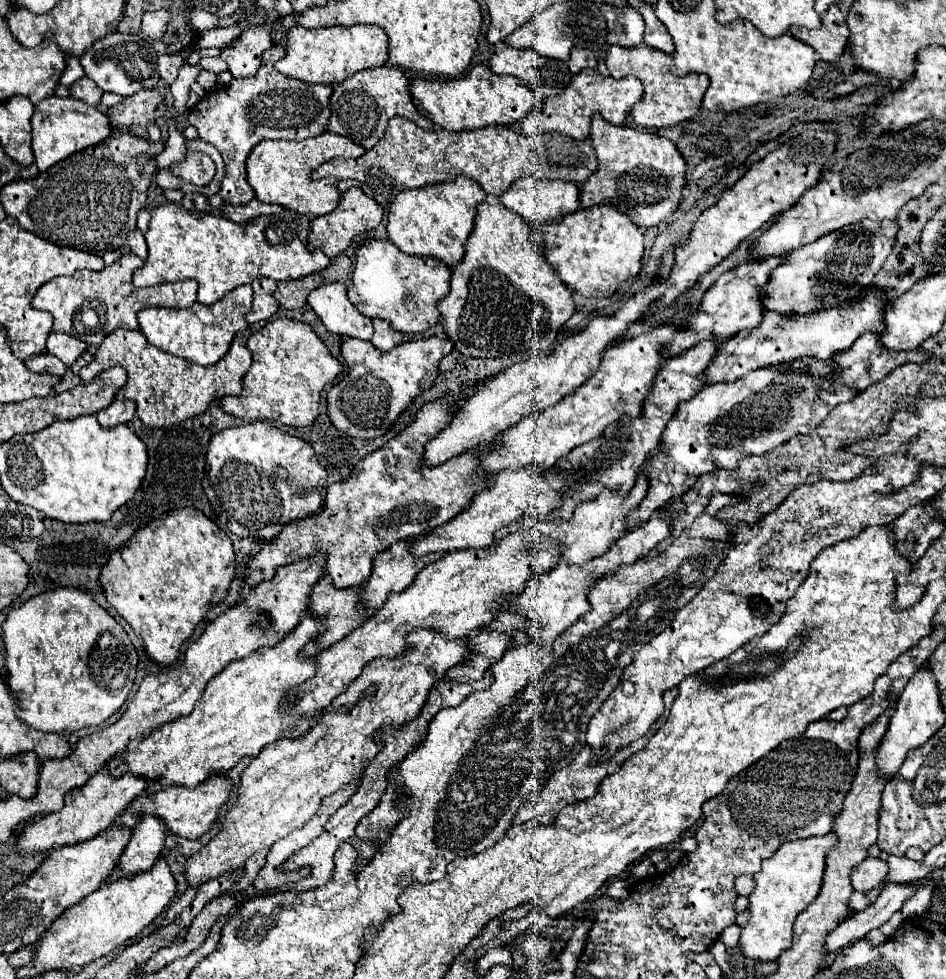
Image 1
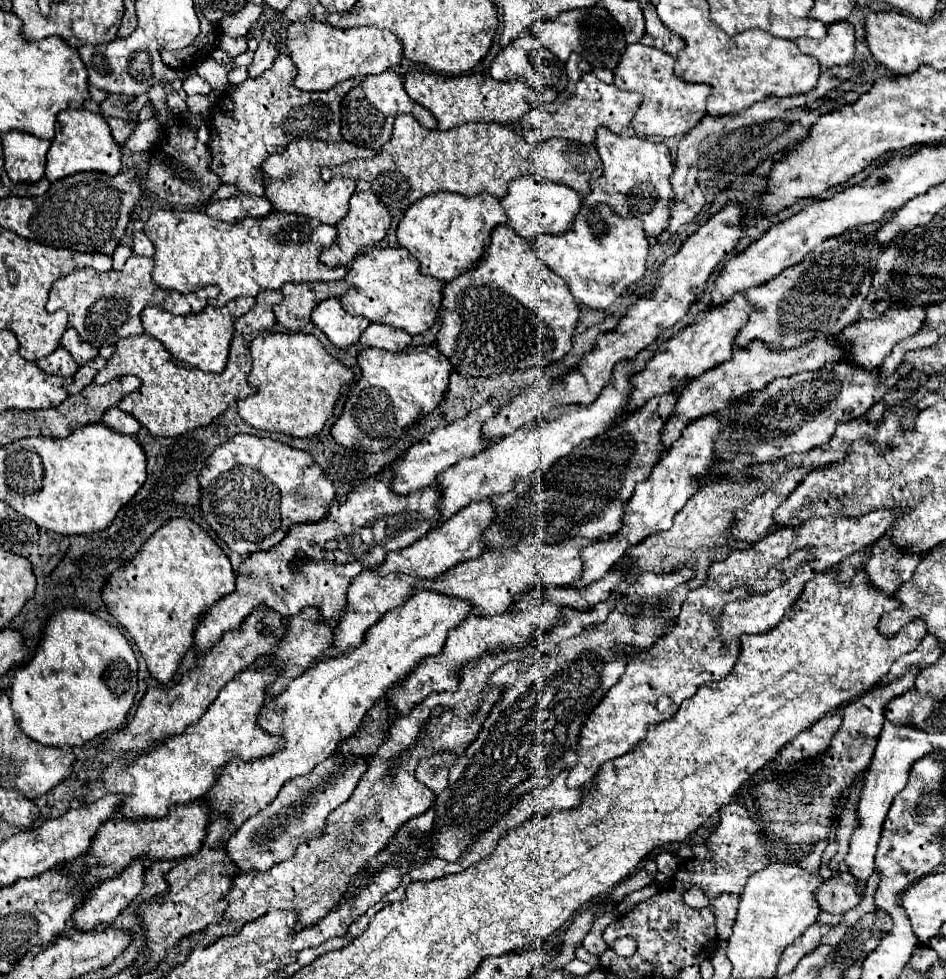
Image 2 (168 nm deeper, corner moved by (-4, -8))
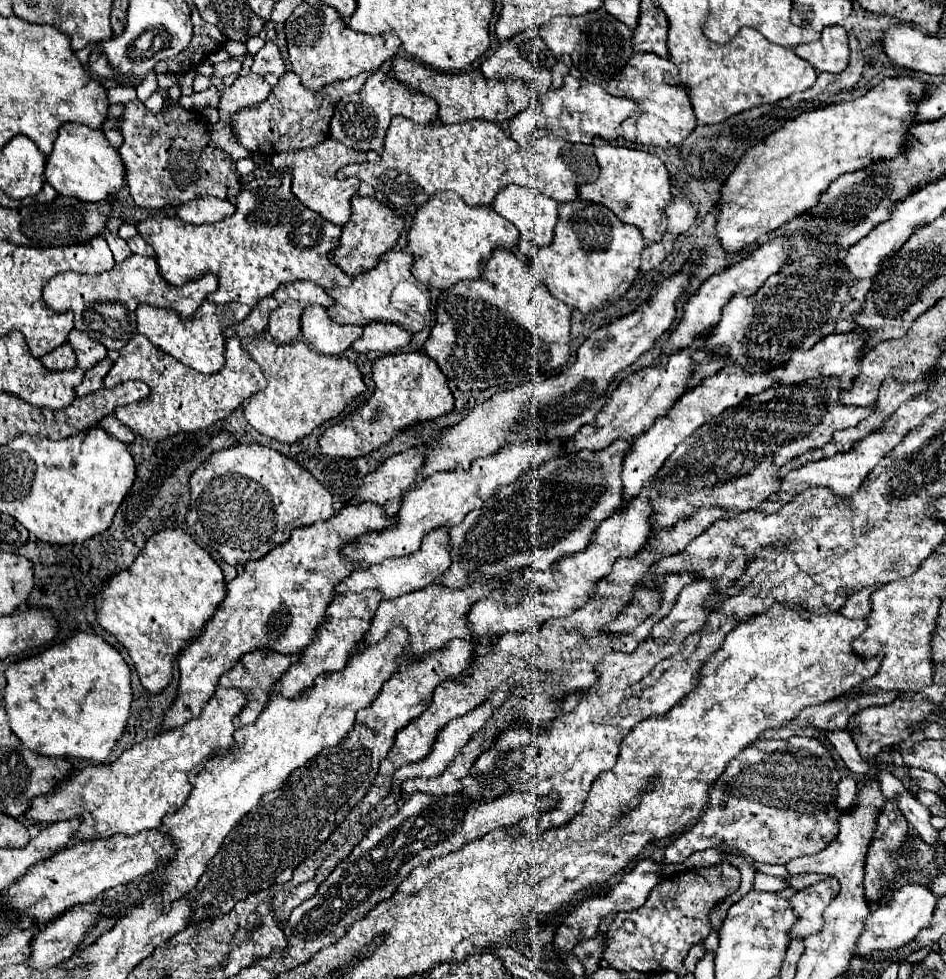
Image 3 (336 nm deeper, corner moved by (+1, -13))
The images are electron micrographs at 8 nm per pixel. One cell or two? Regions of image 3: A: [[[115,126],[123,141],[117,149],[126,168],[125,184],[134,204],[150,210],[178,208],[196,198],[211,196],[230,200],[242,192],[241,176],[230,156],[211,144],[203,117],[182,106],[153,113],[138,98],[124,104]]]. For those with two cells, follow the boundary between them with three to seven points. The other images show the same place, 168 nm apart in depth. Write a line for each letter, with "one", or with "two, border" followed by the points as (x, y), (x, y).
A: one

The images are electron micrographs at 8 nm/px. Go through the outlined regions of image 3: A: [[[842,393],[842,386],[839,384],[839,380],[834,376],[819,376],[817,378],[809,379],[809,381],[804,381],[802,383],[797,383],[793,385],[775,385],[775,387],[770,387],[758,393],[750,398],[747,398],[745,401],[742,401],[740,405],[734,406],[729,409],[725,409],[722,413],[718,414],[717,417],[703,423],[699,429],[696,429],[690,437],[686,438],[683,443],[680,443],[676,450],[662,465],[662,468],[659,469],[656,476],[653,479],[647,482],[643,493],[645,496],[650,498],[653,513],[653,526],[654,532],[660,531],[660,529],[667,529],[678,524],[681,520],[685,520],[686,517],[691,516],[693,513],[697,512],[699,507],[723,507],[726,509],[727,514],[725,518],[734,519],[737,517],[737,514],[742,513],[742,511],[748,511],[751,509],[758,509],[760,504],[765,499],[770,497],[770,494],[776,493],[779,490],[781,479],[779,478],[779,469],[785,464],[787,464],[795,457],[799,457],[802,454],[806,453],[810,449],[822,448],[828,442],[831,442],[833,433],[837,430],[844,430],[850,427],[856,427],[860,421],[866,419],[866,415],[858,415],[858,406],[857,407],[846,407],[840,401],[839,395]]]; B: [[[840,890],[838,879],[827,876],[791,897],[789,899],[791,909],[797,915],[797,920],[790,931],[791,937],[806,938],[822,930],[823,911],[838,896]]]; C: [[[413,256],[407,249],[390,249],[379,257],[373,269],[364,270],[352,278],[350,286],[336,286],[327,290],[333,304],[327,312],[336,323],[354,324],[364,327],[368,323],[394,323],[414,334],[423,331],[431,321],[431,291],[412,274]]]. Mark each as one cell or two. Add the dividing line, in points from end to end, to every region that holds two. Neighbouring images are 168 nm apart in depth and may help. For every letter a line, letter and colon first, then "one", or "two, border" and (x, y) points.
A: one
B: one
C: one

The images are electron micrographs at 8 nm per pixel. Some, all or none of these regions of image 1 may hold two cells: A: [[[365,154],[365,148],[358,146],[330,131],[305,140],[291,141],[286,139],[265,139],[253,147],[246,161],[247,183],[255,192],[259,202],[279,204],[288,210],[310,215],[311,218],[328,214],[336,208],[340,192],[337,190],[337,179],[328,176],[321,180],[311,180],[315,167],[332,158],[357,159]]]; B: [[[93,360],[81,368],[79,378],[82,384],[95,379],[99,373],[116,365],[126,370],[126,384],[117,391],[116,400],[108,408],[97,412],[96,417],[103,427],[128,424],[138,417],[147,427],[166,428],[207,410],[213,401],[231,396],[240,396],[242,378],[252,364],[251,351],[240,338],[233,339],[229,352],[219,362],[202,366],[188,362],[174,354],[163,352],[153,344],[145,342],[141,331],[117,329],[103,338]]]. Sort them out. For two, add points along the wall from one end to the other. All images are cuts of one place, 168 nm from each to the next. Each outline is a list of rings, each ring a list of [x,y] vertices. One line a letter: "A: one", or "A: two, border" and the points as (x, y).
A: one
B: two, border (116, 400), (131, 399), (135, 404), (135, 416)

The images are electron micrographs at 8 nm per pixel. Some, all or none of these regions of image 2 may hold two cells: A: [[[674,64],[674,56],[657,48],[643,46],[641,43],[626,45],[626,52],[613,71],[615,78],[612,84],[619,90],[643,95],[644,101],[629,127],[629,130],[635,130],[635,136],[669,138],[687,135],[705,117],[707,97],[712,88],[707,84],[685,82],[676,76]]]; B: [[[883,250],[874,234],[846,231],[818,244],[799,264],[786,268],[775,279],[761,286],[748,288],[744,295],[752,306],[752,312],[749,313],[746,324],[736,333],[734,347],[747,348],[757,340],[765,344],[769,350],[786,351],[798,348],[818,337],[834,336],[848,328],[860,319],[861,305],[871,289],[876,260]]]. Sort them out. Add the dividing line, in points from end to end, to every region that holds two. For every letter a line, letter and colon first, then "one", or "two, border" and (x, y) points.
A: one
B: one

